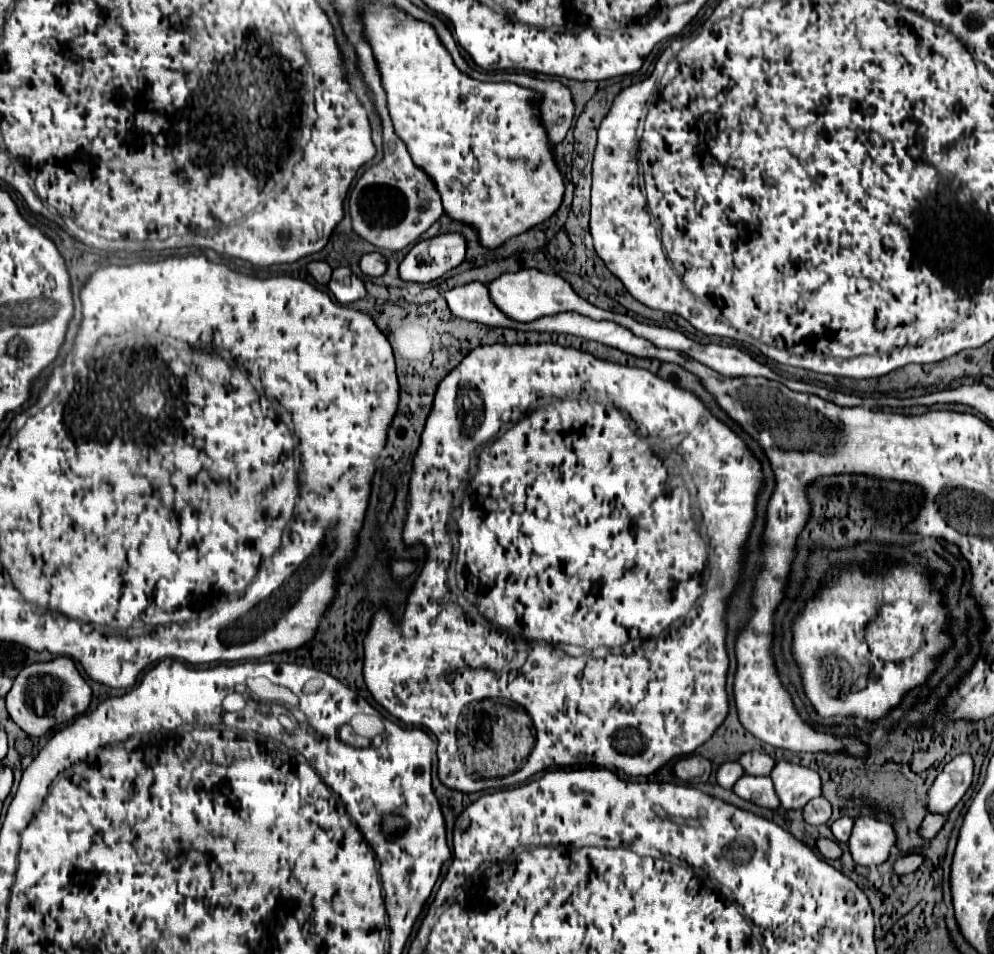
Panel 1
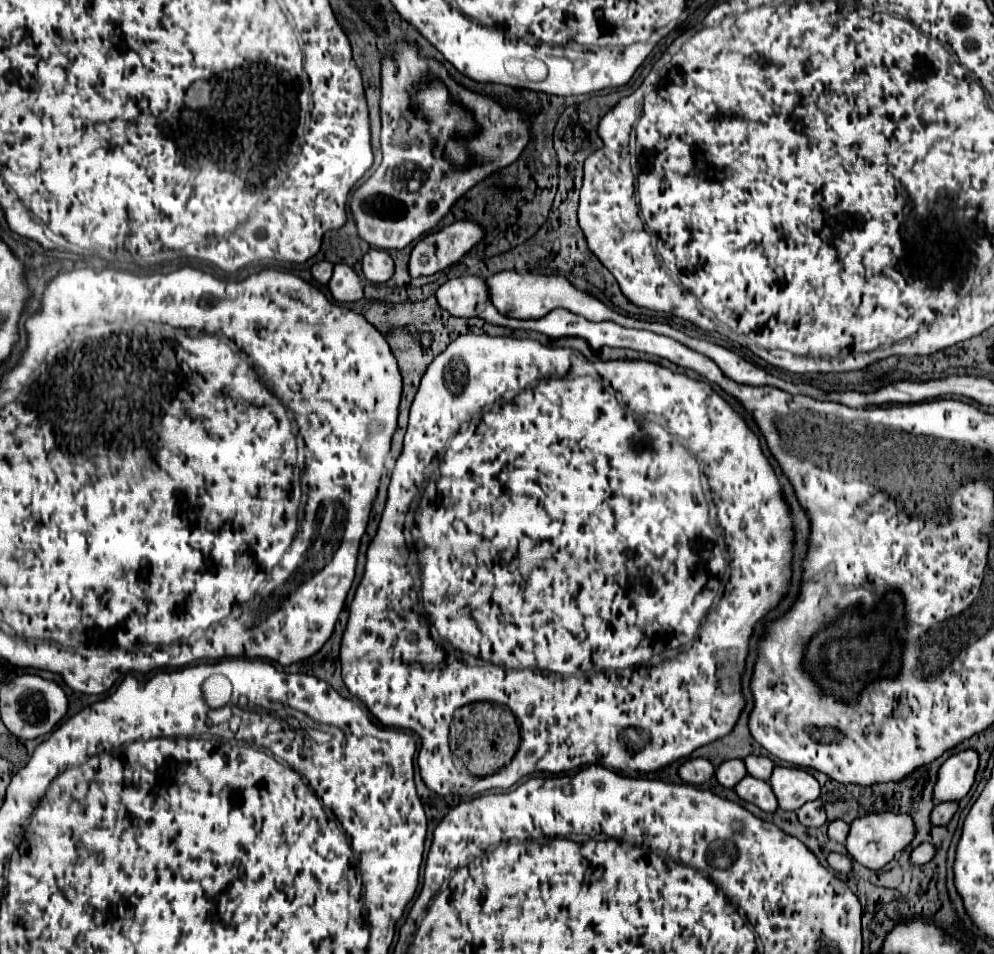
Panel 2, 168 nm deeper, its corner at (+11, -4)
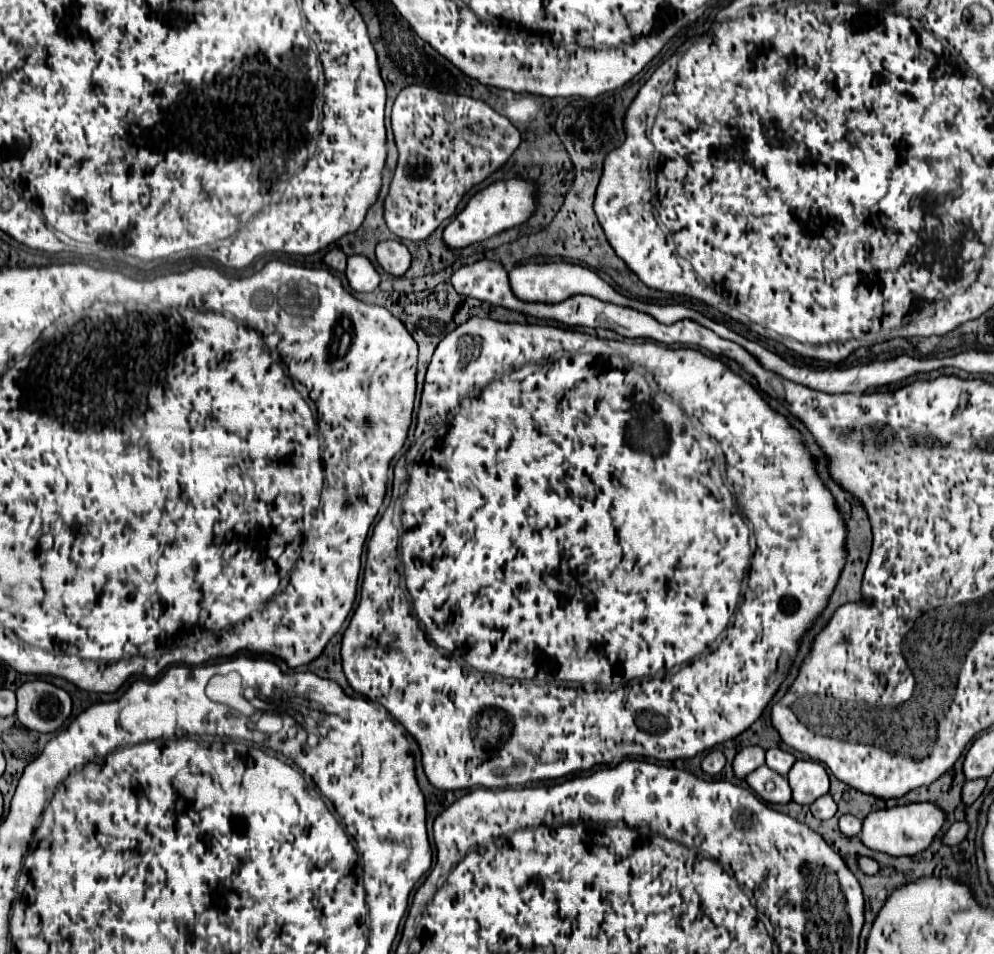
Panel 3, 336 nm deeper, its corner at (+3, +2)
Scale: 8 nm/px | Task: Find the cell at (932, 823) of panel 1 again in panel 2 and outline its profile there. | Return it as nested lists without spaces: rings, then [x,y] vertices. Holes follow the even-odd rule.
[[[949,800],[949,802],[941,802],[937,804],[937,808],[933,808],[933,824],[935,826],[945,826],[949,824],[949,820],[953,818],[953,814],[957,812],[959,802],[957,800]]]

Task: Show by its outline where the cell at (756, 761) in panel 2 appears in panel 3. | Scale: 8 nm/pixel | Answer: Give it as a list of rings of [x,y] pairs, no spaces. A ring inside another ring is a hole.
[[[769,748],[767,754],[765,754],[765,764],[771,770],[779,772],[781,776],[787,776],[787,772],[791,770],[791,766],[795,764],[795,756],[789,754],[789,752],[785,752],[785,750],[781,750],[781,748]]]

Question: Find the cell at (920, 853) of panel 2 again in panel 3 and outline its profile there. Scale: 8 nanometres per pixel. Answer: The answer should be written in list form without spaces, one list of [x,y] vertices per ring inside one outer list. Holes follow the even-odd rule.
[[[955,822],[955,824],[943,834],[941,842],[943,842],[945,846],[957,846],[957,844],[967,836],[967,830],[969,830],[969,826],[967,826],[965,822]]]

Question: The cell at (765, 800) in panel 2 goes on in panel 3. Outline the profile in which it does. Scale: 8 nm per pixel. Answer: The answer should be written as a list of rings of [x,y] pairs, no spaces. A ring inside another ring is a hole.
[[[759,766],[757,770],[753,770],[745,778],[745,782],[759,798],[769,804],[787,804],[791,800],[791,788],[787,784],[787,778],[767,766]]]

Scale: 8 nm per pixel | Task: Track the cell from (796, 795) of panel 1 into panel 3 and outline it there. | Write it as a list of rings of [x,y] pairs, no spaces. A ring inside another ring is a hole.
[[[797,760],[787,774],[793,802],[811,804],[819,796],[829,792],[829,776],[819,762],[813,760]]]

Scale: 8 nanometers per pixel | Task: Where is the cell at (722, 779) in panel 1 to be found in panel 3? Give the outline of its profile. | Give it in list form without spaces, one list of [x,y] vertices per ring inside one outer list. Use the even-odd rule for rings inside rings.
[[[747,746],[743,748],[735,760],[733,760],[733,772],[737,778],[745,778],[749,772],[765,764],[765,750],[759,746]]]

